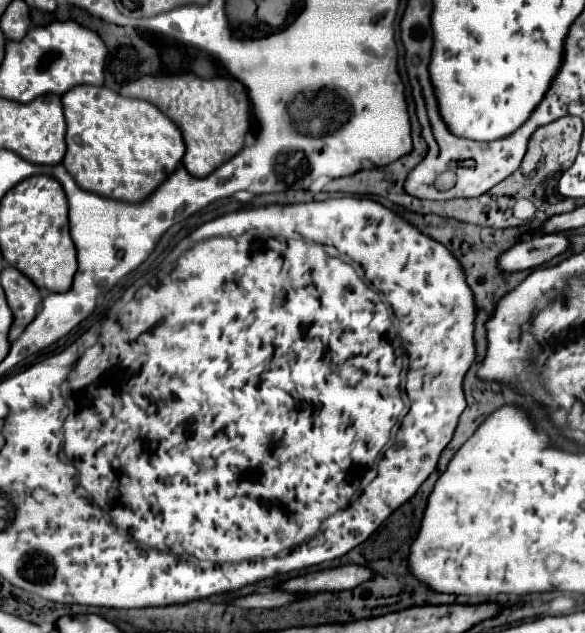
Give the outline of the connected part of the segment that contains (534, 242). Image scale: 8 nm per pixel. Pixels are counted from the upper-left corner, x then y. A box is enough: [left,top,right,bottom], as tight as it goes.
[498,233,568,273]

